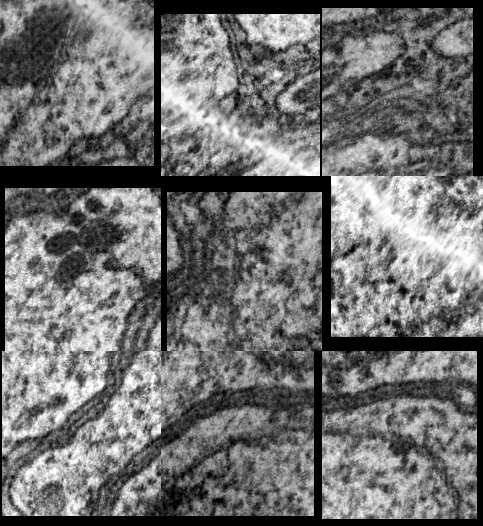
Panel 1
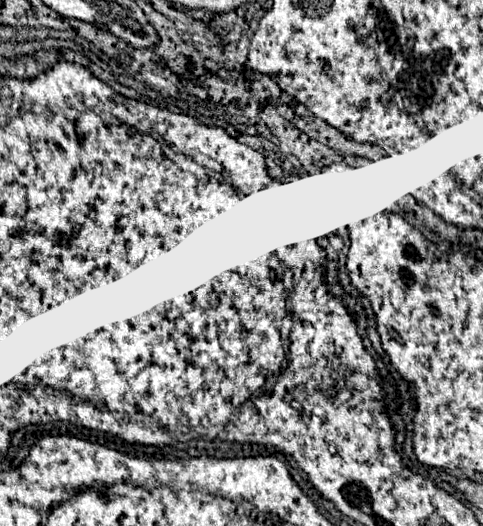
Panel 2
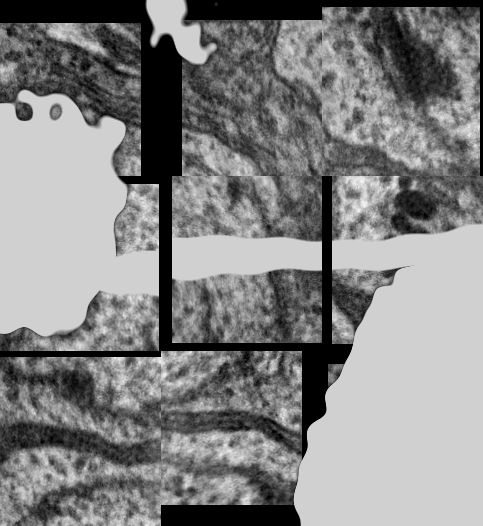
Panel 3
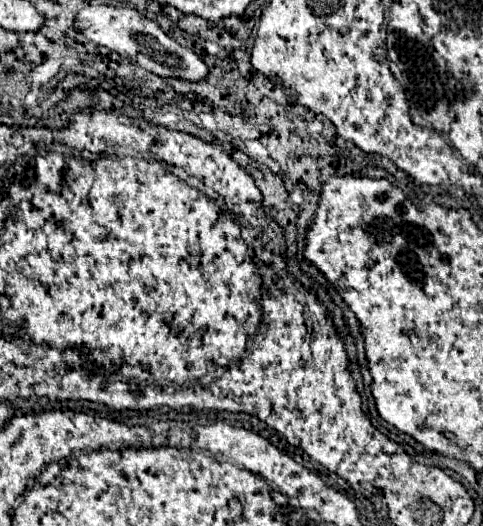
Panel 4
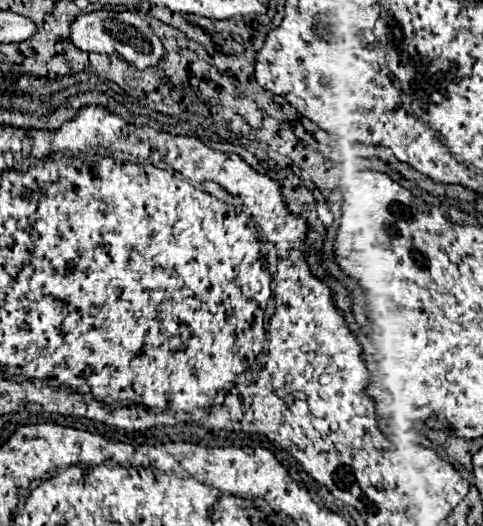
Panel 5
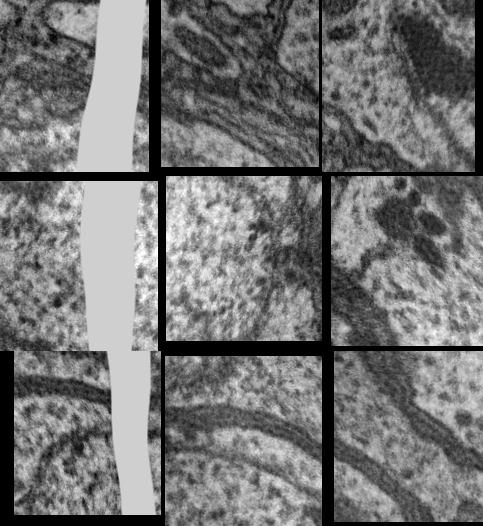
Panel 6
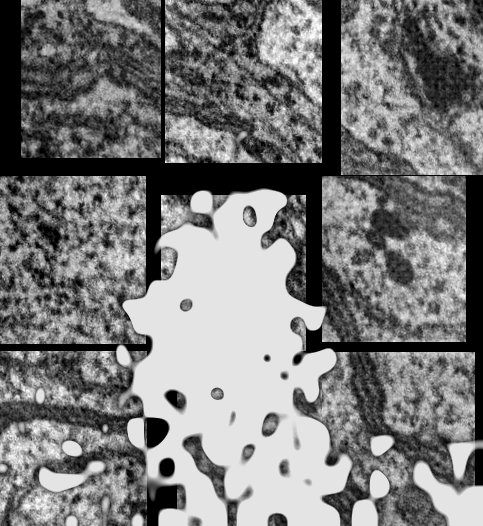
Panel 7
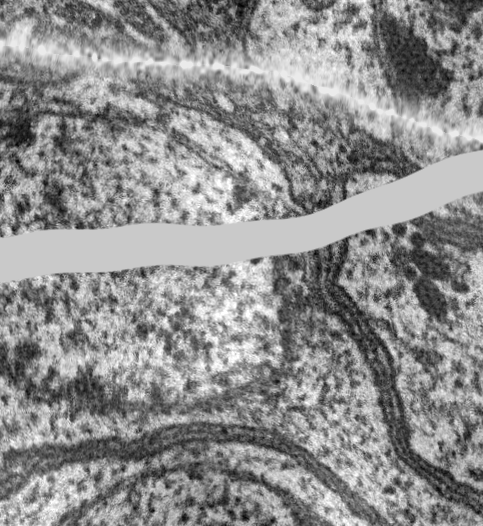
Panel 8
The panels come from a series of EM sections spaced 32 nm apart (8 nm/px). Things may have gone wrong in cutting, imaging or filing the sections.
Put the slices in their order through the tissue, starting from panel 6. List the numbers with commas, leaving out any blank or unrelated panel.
6, 1, 4, 8, 3, 7, 5, 2

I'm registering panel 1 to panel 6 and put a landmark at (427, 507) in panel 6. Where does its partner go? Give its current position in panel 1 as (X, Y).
(92, 491)

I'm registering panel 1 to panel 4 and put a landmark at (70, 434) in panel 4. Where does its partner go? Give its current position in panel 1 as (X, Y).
(397, 420)

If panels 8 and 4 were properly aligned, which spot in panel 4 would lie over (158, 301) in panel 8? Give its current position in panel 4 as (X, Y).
(158, 288)

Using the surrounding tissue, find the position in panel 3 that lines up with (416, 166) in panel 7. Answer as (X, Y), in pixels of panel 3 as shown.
(390, 155)

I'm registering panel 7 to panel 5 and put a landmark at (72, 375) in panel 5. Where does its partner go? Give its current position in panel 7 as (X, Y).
(61, 364)

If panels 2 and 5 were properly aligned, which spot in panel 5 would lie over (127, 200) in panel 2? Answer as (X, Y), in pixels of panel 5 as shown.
(141, 235)

